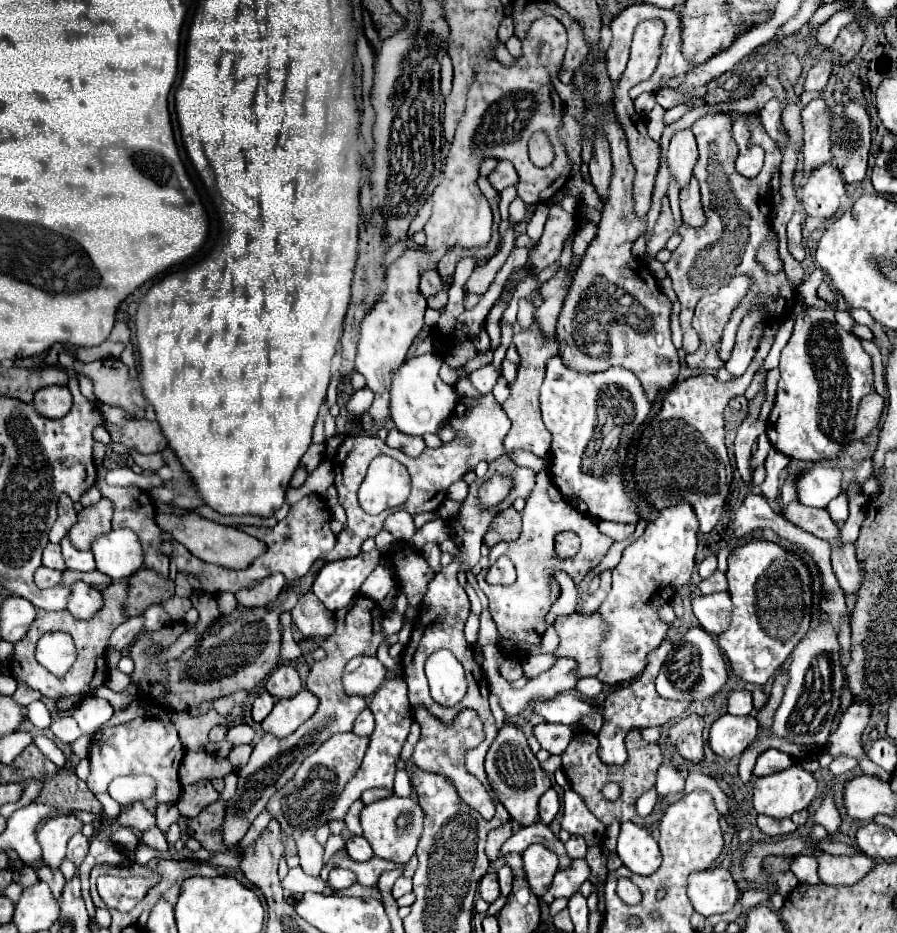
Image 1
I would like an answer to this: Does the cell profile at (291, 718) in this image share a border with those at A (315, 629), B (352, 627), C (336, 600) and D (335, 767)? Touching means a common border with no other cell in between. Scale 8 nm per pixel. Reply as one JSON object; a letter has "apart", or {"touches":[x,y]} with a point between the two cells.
{"A":"apart","B":{"touches":[304,721]},"C":"apart","D":"apart"}

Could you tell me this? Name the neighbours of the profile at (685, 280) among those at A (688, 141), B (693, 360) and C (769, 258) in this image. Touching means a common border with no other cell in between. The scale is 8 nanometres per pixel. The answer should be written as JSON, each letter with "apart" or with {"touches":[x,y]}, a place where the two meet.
{"A":{"touches":[697,149]},"B":{"touches":[727,322]},"C":{"touches":[760,261]}}

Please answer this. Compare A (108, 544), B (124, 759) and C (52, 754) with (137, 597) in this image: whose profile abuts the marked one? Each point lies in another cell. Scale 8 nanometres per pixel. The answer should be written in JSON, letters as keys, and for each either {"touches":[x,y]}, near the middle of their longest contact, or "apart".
{"A":{"touches":[135,572]},"B":"apart","C":"apart"}

